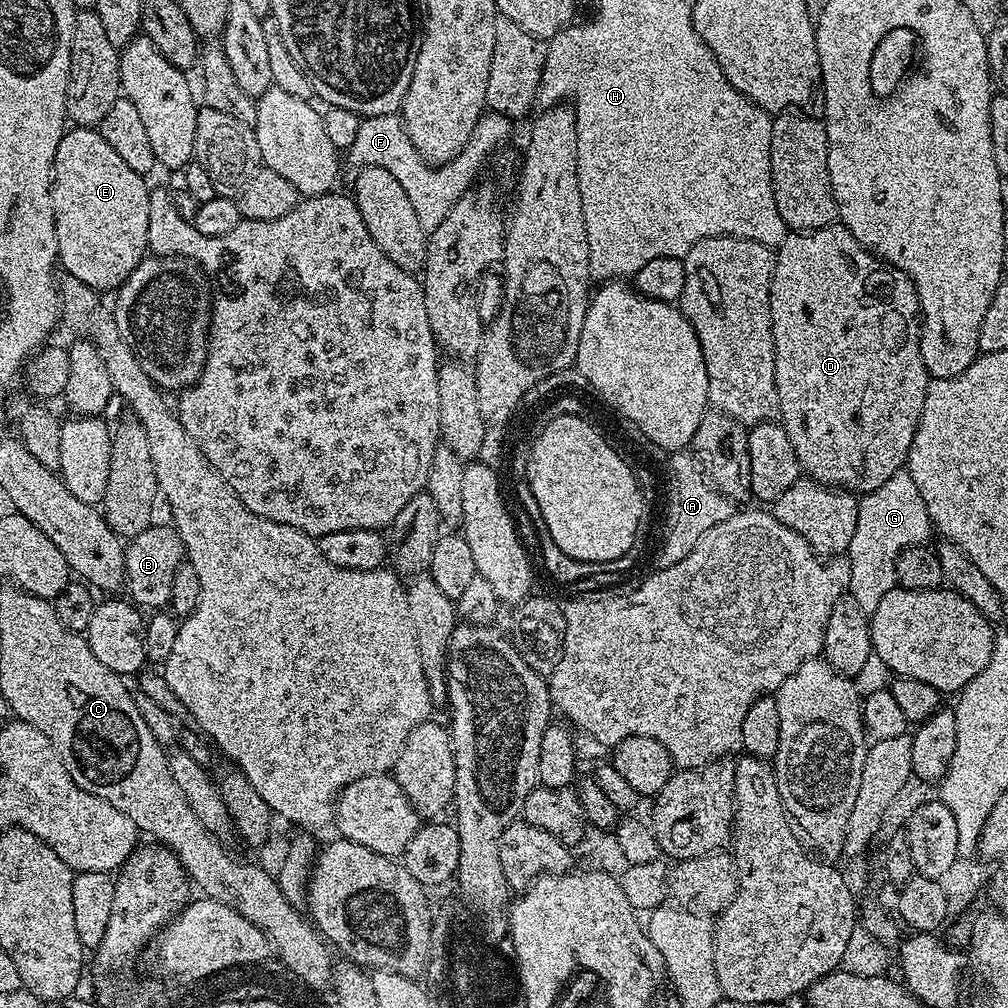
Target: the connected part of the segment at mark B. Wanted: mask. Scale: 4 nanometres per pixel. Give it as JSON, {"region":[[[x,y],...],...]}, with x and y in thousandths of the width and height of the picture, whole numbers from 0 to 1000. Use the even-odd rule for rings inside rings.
{"region":[[[152,519],[141,526],[141,530],[130,533],[123,546],[123,579],[127,583],[126,590],[130,598],[143,605],[163,605],[168,602],[167,594],[173,569],[185,556],[179,531],[174,524],[163,520]]]}

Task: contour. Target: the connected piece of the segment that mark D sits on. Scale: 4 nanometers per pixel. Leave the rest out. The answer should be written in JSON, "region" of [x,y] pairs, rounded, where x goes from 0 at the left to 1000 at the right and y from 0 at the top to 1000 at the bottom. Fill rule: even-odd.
{"region":[[[826,220],[807,230],[783,232],[768,250],[770,263],[764,280],[764,315],[766,316],[766,334],[768,335],[768,375],[772,383],[774,400],[773,416],[780,431],[788,442],[795,465],[805,475],[813,480],[832,482],[846,490],[856,490],[871,486],[879,474],[894,467],[900,461],[901,447],[905,444],[911,419],[915,415],[915,403],[919,399],[919,387],[923,376],[915,347],[913,346],[913,327],[915,311],[913,293],[903,275],[895,268],[886,266],[866,254],[860,246],[849,239],[847,232],[832,220]]]}

